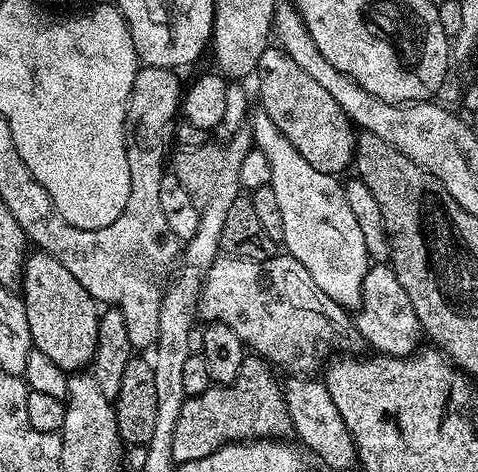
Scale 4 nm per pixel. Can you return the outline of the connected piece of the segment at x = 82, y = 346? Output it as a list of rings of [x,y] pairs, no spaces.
[[[33,251],[25,258],[25,276],[19,286],[20,296],[25,302],[27,327],[31,327],[34,349],[43,351],[59,367],[66,371],[81,371],[92,362],[99,339],[99,303],[51,255]]]

